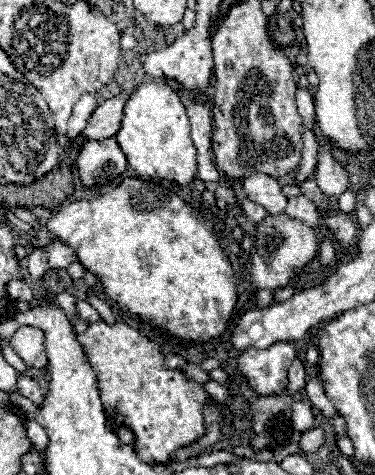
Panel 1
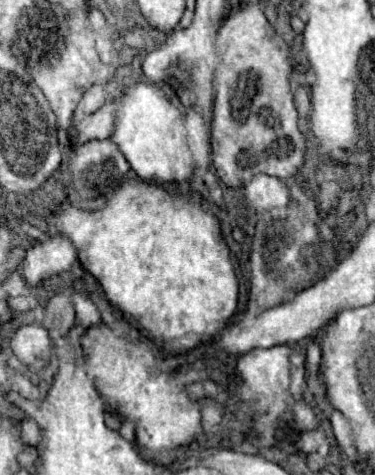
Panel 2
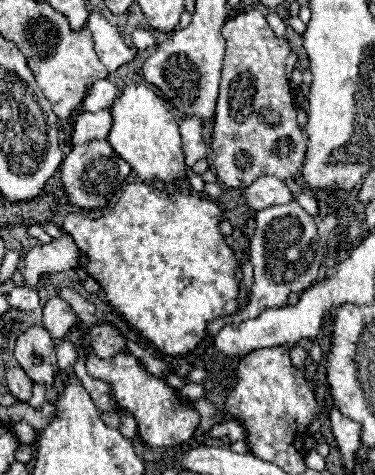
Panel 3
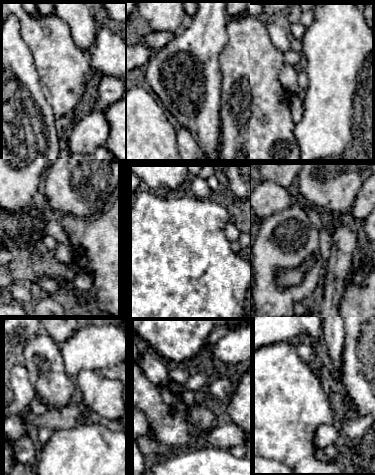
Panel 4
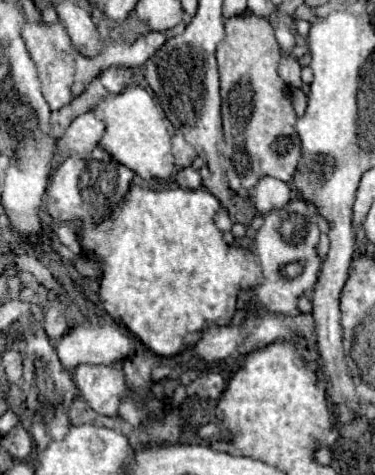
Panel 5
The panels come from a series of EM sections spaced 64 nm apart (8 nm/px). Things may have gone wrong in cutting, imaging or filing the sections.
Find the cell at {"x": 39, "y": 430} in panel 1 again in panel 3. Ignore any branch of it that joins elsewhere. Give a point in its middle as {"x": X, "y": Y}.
{"x": 27, "y": 434}

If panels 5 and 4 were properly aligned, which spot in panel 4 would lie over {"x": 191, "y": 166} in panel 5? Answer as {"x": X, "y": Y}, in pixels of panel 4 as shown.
{"x": 198, "y": 174}

